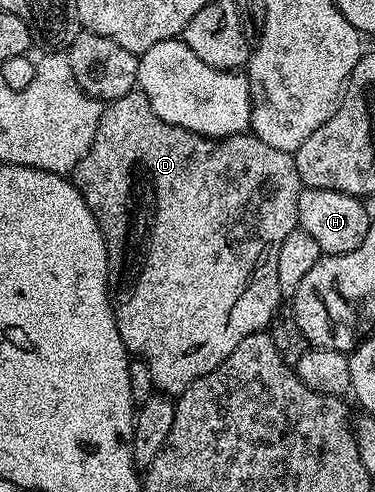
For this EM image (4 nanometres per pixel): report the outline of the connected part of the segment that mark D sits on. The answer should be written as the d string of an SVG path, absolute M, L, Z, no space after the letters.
M134 91L123 95L119 99L108 102L101 110L101 118L99 119L99 127L95 131L95 139L91 143L91 147L87 151L87 155L83 155L83 159L77 164L71 174L71 180L76 185L77 190L83 195L83 199L87 203L87 207L91 207L91 211L95 215L95 219L99 223L101 233L105 237L105 252L109 256L109 287L111 290L111 300L113 302L113 314L117 320L119 327L119 335L123 339L125 348L129 350L134 358L143 360L147 363L147 367L151 371L151 379L154 386L162 394L180 395L187 387L191 387L191 383L195 383L195 379L199 379L203 375L207 375L211 371L215 371L215 367L219 367L219 363L223 363L223 359L227 359L227 355L231 355L231 351L235 351L235 347L239 347L239 343L243 343L243 339L247 339L247 335L255 335L262 331L268 330L271 322L278 316L277 308L283 304L283 298L279 291L279 247L283 247L283 239L287 239L287 235L291 230L298 228L297 224L297 208L299 207L299 195L303 188L299 179L299 171L297 170L297 162L294 154L279 151L279 147L267 147L267 143L263 143L263 139L254 137L252 132L246 131L235 135L234 137L201 137L197 133L187 131L183 127L175 127L171 123L165 123L151 109L151 103L147 101L140 91Z

